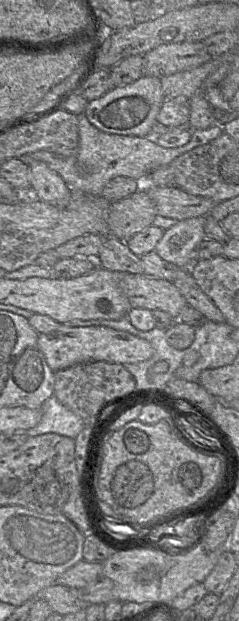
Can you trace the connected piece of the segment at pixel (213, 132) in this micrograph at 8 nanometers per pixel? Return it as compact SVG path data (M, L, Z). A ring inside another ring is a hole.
M84 113L77 117L79 146L76 155L63 157L40 150L23 155L19 159L27 165L33 161L44 162L61 176L71 191L95 196L100 196L104 186L117 176L129 177L145 183L149 173L157 167L169 165L180 155L213 141L223 132L221 124L218 123L207 129L192 129L191 139L187 144L177 148L164 148L159 146L151 135L137 137L109 134L94 127Z

